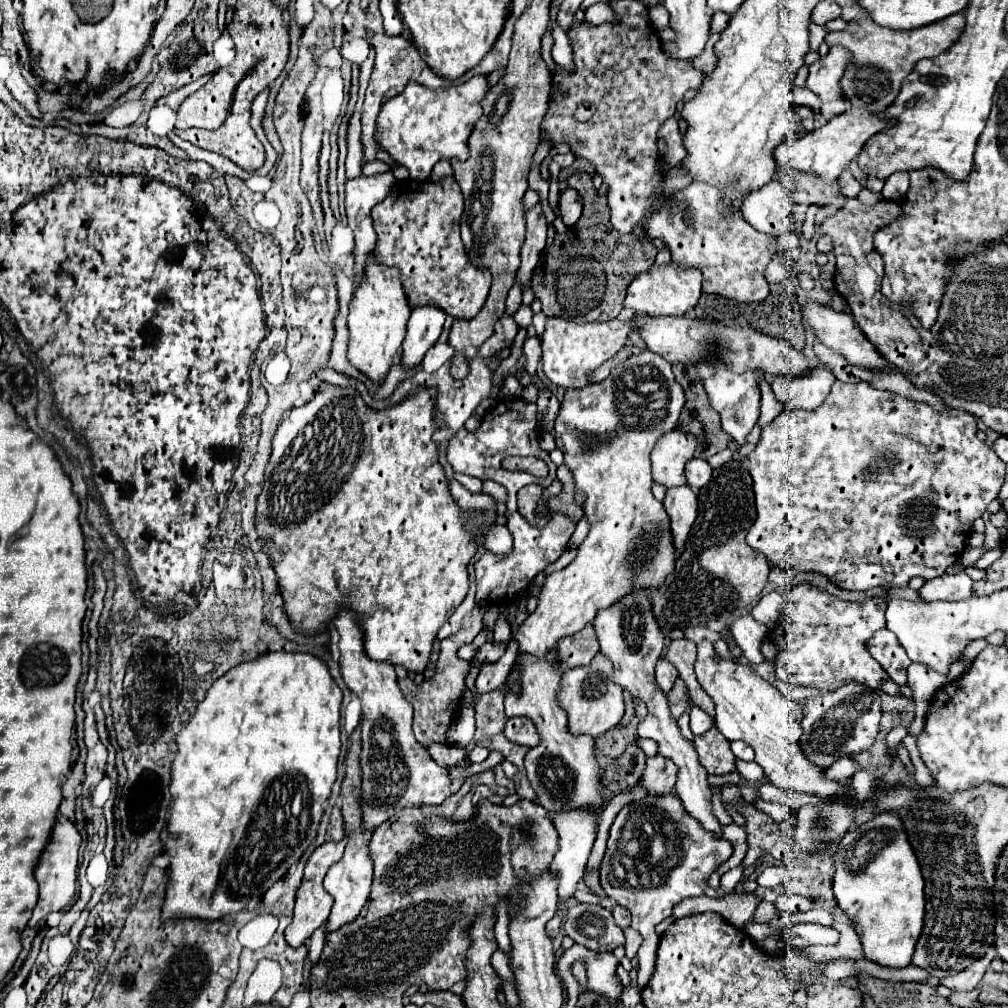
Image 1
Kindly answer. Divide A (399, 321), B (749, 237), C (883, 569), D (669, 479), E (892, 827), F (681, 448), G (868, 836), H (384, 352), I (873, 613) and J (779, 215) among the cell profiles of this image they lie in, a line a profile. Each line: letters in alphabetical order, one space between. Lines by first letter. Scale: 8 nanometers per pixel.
A H
B
C
D F
E G
I
J

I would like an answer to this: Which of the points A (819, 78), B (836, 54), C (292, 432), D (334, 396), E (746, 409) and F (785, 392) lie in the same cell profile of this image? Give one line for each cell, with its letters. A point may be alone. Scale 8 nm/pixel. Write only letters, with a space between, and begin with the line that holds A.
A B
C D
E
F

